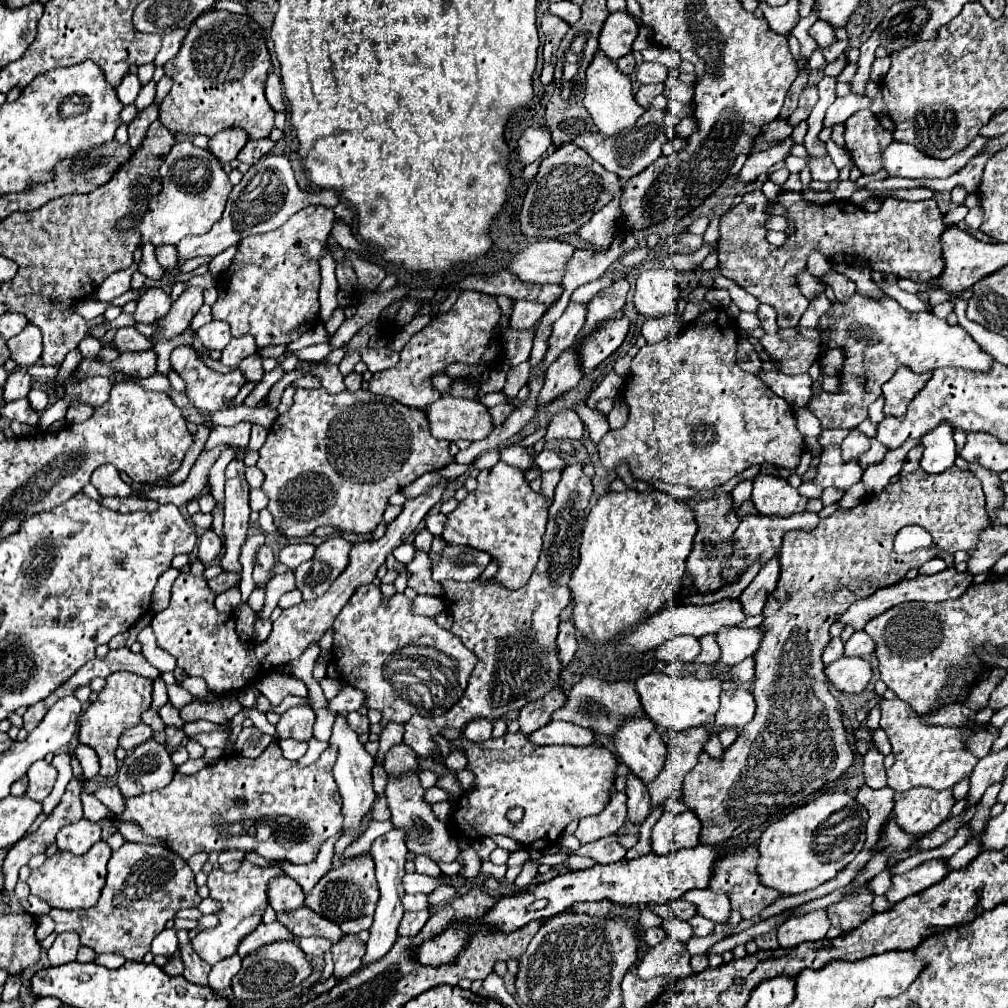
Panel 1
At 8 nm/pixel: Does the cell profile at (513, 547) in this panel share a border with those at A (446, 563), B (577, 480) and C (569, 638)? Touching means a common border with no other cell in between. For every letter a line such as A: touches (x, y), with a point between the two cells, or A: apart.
A: touches (472, 547)
B: touches (538, 556)
C: apart

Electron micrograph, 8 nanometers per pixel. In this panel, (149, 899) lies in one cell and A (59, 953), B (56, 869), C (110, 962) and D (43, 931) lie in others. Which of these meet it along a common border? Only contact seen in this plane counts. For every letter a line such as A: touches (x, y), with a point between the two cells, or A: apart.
A: touches (73, 930)
B: touches (99, 895)
C: touches (113, 953)
D: touches (53, 921)

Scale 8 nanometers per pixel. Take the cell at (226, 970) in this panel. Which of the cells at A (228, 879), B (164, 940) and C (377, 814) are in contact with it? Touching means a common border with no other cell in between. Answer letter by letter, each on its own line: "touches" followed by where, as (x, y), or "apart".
A: touches (223, 958)
B: apart
C: apart

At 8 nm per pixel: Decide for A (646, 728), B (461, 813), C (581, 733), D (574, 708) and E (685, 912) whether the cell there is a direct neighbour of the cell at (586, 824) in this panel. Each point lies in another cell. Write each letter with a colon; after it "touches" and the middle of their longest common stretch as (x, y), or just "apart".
A: apart
B: touches (602, 810)
C: apart
D: apart
E: apart

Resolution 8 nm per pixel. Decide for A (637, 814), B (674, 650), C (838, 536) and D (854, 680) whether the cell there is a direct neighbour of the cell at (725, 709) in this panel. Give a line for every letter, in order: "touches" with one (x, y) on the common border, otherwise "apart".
A: apart
B: apart
C: touches (754, 710)
D: apart

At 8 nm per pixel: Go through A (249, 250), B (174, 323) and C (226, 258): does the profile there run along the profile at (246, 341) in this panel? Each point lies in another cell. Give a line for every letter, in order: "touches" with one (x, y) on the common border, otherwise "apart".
A: touches (251, 336)
B: apart
C: apart

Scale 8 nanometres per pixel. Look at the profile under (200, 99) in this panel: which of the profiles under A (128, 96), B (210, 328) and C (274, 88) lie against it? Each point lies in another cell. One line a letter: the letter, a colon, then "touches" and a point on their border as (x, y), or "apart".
A: apart
B: apart
C: touches (265, 95)

